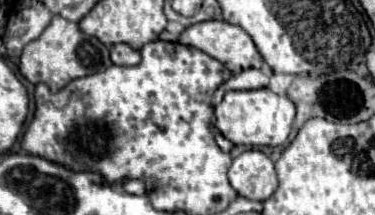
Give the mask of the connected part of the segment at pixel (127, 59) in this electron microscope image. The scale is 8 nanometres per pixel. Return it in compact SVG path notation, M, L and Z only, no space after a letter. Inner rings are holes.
M116 43L110 47L110 57L114 65L138 65L140 63L140 51L132 49L126 43Z

